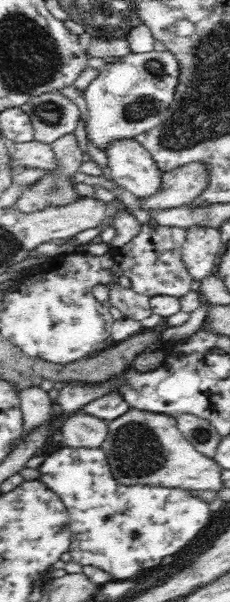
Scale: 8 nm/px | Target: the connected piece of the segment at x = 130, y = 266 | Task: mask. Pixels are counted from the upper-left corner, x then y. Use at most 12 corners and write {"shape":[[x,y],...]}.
{"shape":[[140,223],[113,253],[135,293],[178,298],[194,280],[185,228]]}

